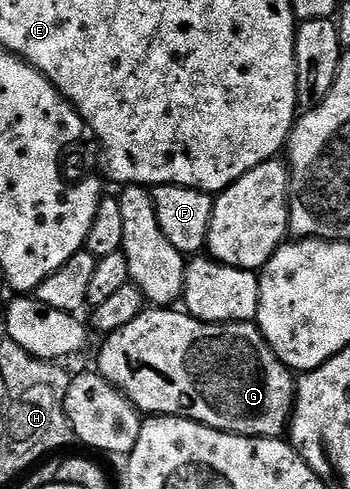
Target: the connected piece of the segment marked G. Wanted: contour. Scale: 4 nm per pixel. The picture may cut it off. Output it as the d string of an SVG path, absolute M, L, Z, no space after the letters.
M146 307L141 314L127 327L119 327L119 331L108 334L97 353L96 372L106 377L119 392L123 393L131 404L142 415L155 417L182 417L188 421L194 421L200 425L206 425L212 429L218 429L224 433L234 433L240 437L281 437L288 430L289 419L293 416L293 399L297 396L297 382L294 370L287 368L275 355L275 351L265 341L265 336L257 328L253 321L201 321L192 317L188 311L180 311L173 307Z

